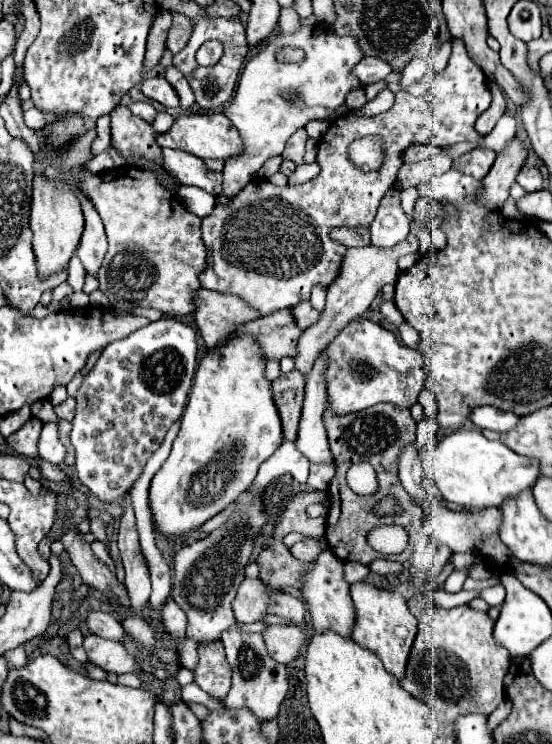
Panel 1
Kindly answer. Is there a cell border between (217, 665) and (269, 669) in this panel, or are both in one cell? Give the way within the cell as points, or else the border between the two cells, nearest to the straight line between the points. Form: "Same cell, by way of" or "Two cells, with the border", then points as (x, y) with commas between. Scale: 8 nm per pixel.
Two cells, with the border (220, 640), (222, 640), (222, 643), (224, 644), (225, 654), (232, 670), (230, 691), (228, 691), (228, 694), (226, 695), (226, 698), (223, 701)

